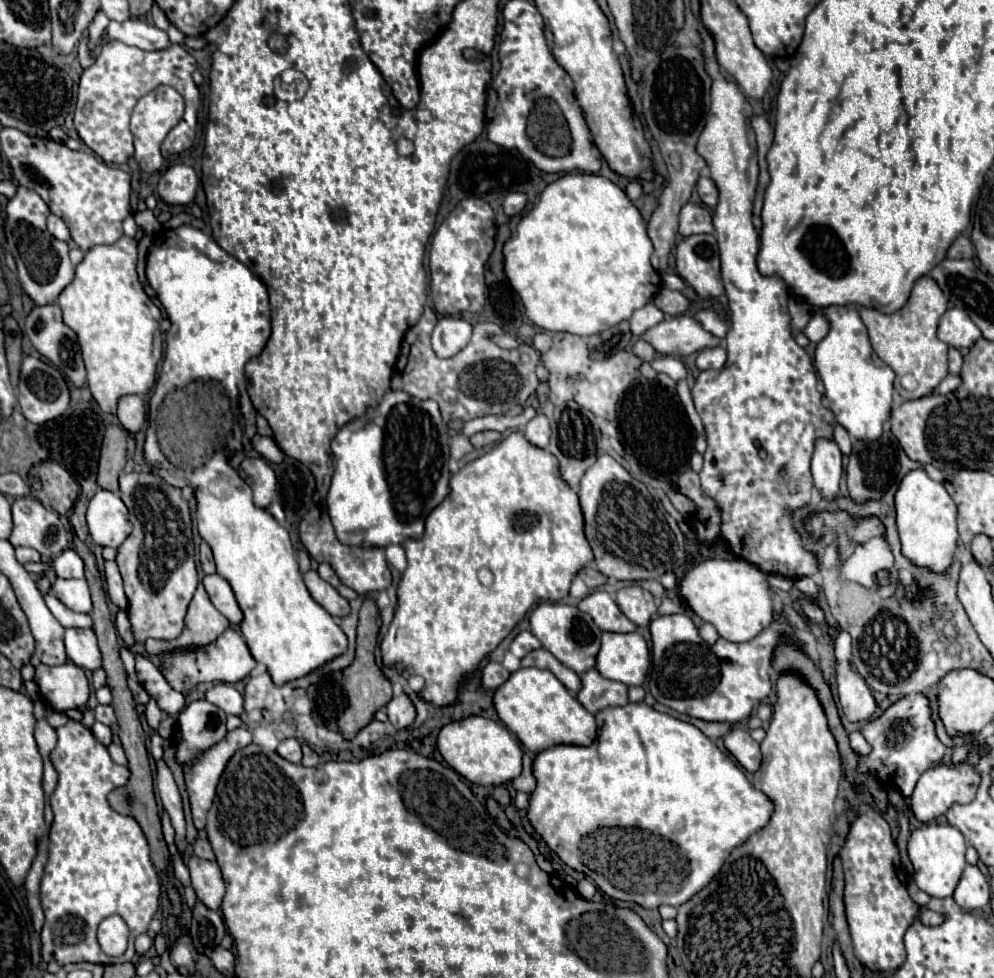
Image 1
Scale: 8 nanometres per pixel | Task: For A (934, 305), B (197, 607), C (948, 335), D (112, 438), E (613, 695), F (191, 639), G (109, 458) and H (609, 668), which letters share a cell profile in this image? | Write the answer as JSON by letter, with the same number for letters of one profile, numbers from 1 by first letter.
{"A":1,"B":2,"C":3,"D":4,"E":5,"F":2,"G":4,"H":6}

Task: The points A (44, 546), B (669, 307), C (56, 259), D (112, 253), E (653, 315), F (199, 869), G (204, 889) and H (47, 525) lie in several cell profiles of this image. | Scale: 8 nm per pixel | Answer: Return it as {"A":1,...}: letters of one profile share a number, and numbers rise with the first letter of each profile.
{"A":1,"B":2,"C":3,"D":4,"E":5,"F":6,"G":6,"H":1}

